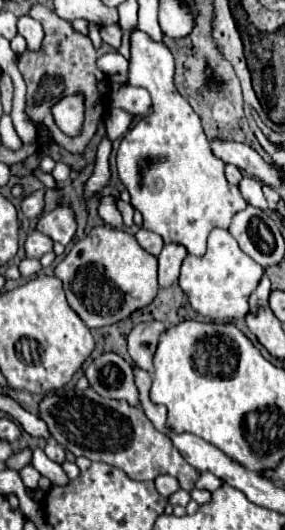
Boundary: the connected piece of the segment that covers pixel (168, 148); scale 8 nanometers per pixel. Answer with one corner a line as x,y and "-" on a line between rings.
133,27
129,33
129,53
131,53
129,83
145,87
151,93
153,107
121,139
121,145
117,151
119,177
131,195
131,205
143,213
143,227
145,229
159,233
165,243
175,241
175,243
185,245
191,255
203,255
209,231
215,227
227,229
233,215
243,211
247,207
247,203
241,197
239,189
231,187
227,183
225,163
213,155
211,145
201,129
199,117
195,115
195,111
191,109
187,99
183,99
175,91
175,85
173,85
175,63
173,63
171,51
165,45
153,41
145,31
139,31
137,27

